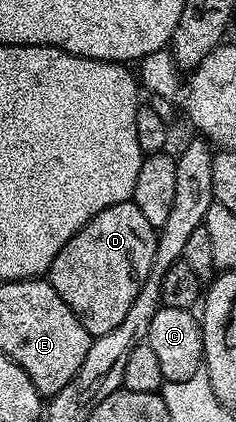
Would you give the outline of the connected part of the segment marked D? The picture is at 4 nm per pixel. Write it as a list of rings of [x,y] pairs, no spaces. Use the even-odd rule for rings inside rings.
[[[130,199],[99,211],[55,255],[47,274],[49,285],[71,307],[75,319],[83,323],[90,338],[115,331],[127,311],[131,311],[131,303],[135,303],[142,283],[149,278],[157,234],[158,230],[147,223],[143,211]]]

